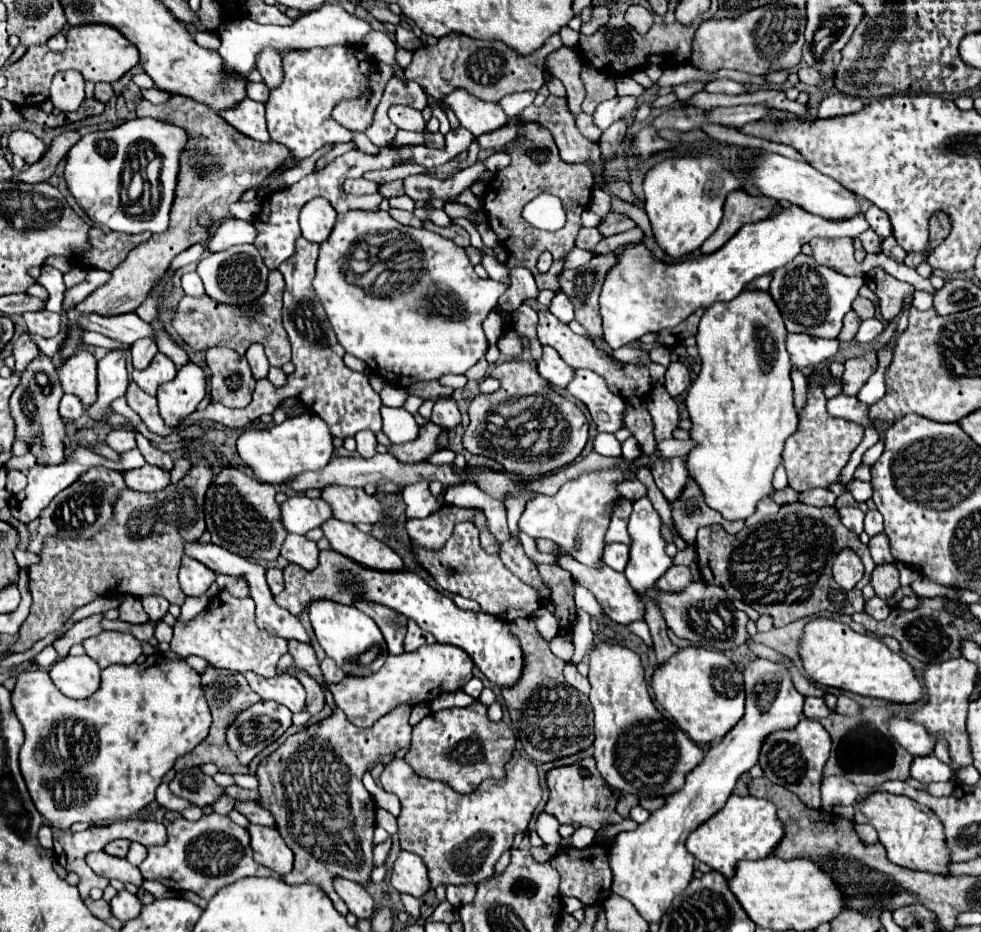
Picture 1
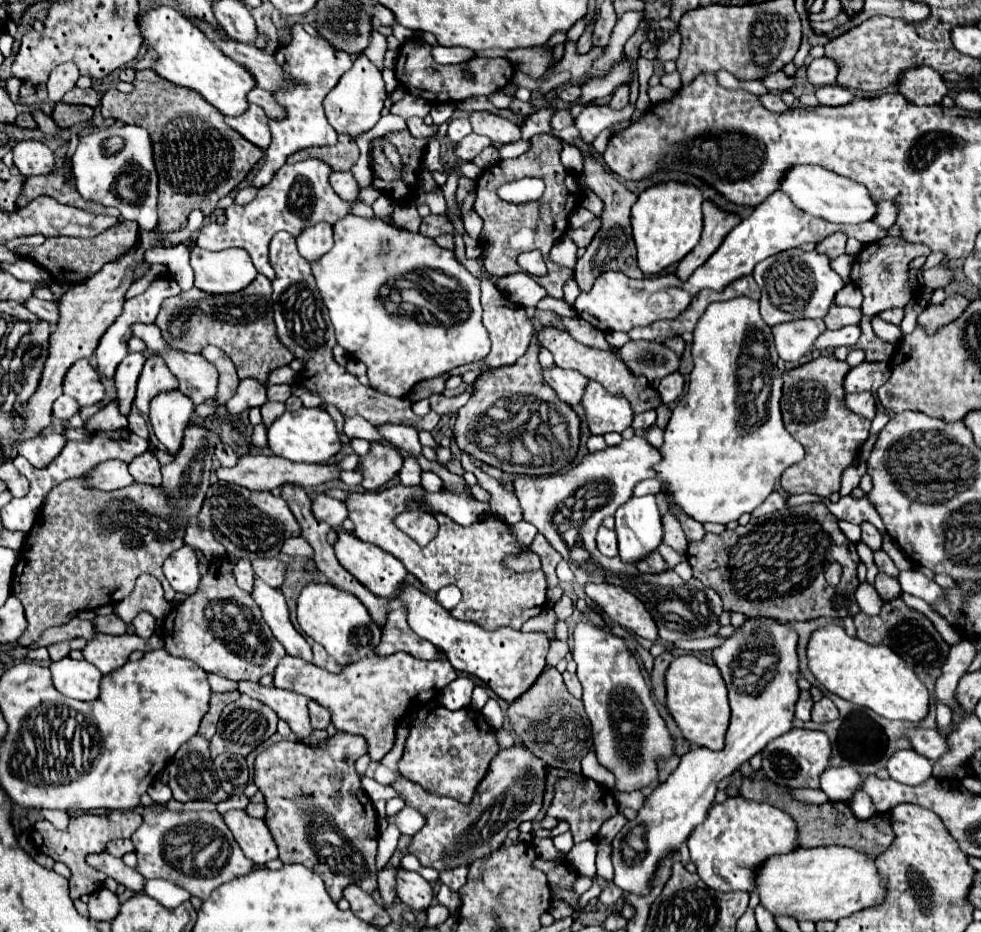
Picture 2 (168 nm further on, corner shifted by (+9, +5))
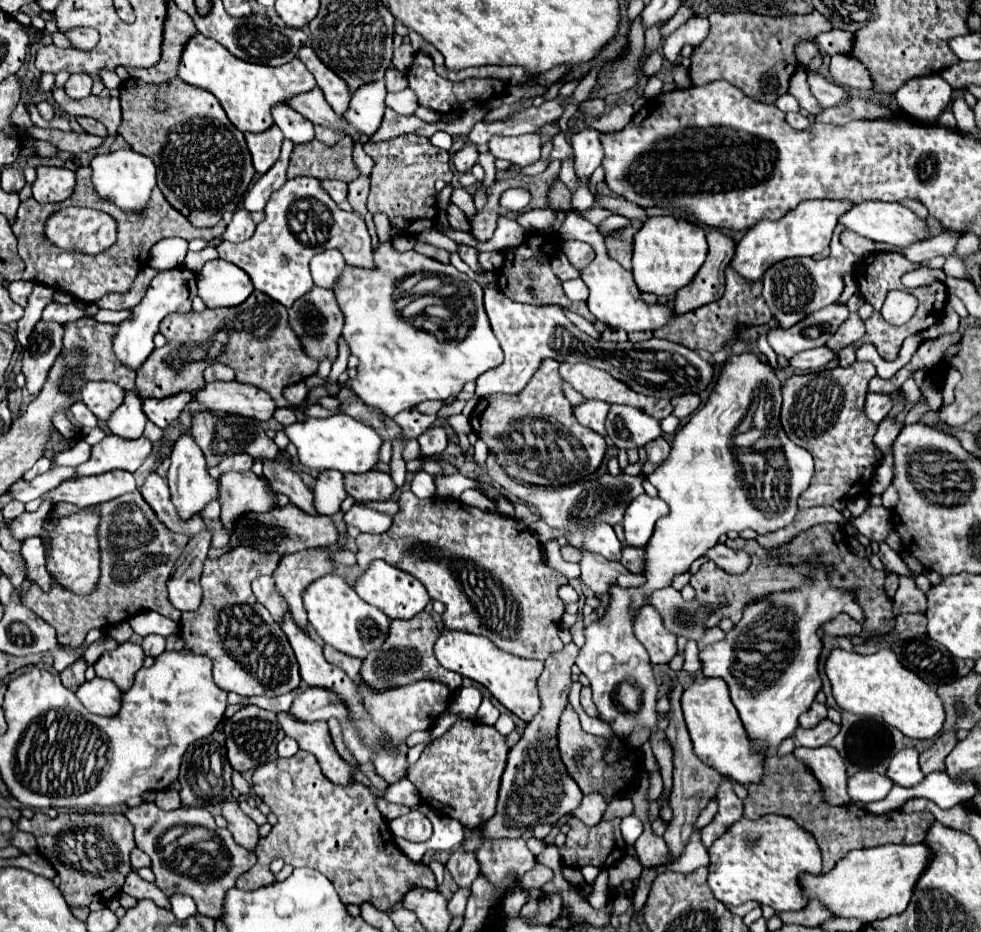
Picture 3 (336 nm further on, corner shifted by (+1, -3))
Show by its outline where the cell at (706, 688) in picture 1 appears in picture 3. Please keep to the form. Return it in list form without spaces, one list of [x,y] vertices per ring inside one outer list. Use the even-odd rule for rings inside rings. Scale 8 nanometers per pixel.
[[[705,678],[703,682],[693,680],[693,684],[683,692],[681,704],[695,746],[695,754],[705,764],[709,764],[723,776],[729,776],[731,780],[743,786],[759,784],[763,780],[763,762],[767,754],[751,746],[747,730],[739,718],[739,712],[735,712],[735,706],[727,692],[727,684],[723,684],[723,680],[719,678],[711,678],[711,680]]]

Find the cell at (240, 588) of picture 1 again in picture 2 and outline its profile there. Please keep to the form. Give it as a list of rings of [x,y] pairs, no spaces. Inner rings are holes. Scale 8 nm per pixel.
[[[239,558],[239,560],[235,562],[235,566],[233,566],[233,576],[235,576],[239,588],[251,592],[253,580],[255,580],[255,572],[253,572],[253,568],[251,568],[251,560],[249,560],[249,558]]]

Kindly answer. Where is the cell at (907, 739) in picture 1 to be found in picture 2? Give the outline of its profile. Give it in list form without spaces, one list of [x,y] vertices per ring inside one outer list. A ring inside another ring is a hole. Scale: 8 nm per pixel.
[[[907,728],[905,738],[911,742],[911,748],[917,754],[929,760],[939,758],[947,750],[945,738],[935,728]]]

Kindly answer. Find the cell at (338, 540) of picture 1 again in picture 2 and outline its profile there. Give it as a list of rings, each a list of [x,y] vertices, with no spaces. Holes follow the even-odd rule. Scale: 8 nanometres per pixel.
[[[343,530],[337,532],[337,540],[335,540],[333,548],[335,548],[337,560],[341,562],[341,566],[345,570],[349,570],[359,582],[363,582],[371,592],[375,592],[377,596],[383,596],[383,598],[395,598],[397,588],[401,586],[401,582],[405,580],[405,574],[407,574],[405,566],[395,556],[391,556],[389,552],[381,550],[379,546],[363,542],[355,534],[349,534]]]

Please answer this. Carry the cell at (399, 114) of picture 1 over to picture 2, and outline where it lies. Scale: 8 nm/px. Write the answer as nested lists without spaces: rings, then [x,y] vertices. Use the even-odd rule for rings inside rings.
[[[407,94],[403,100],[399,100],[391,106],[391,114],[401,116],[403,120],[409,120],[413,116],[423,118],[429,114],[429,110],[431,110],[431,104],[427,104],[427,100],[419,100],[417,96],[411,96],[411,94]]]

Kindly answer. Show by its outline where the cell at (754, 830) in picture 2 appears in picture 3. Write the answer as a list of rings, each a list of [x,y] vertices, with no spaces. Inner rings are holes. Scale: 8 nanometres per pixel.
[[[767,814],[759,820],[737,820],[729,832],[709,848],[709,858],[707,880],[713,896],[733,906],[755,900],[771,906],[775,912],[803,910],[809,900],[803,896],[799,876],[821,874],[821,852],[815,838],[785,816]]]

